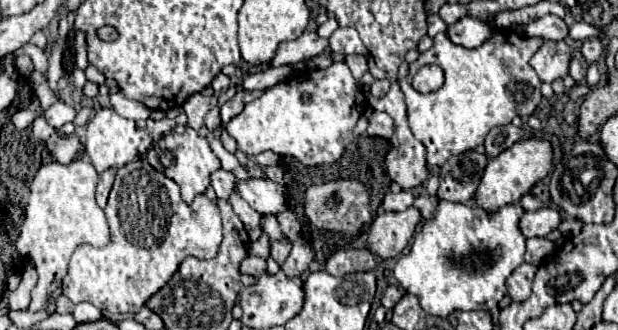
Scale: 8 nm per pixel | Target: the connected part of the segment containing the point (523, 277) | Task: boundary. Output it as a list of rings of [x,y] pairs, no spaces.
[[[522,264],[510,274],[510,278],[506,280],[506,288],[508,288],[508,296],[514,302],[524,302],[526,298],[530,298],[530,294],[532,294],[530,288],[532,288],[532,280],[534,280],[536,270],[538,270],[538,266]]]

